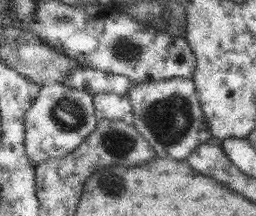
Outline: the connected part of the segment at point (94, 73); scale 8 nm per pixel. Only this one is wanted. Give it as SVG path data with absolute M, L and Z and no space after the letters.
M85 67L76 69L64 83L70 87L86 89L92 94L111 93L118 95L127 95L131 84L130 80L122 75Z

